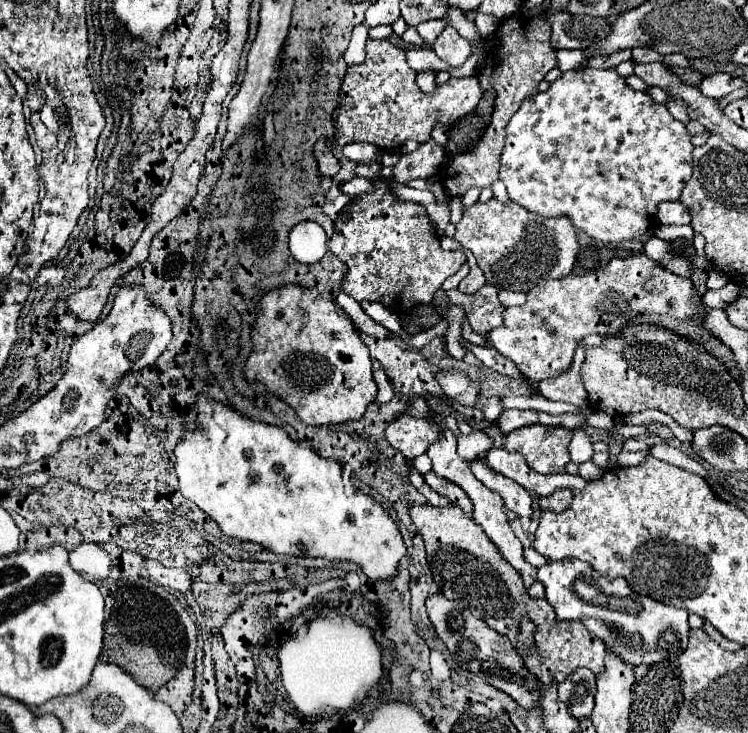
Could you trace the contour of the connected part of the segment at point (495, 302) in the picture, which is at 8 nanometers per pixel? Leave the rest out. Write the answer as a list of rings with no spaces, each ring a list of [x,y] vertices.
[[[485,284],[479,294],[461,294],[459,290],[447,292],[449,302],[461,306],[469,314],[471,328],[479,332],[481,336],[487,336],[491,328],[503,324],[503,312],[505,306],[497,298],[497,288],[491,284]]]

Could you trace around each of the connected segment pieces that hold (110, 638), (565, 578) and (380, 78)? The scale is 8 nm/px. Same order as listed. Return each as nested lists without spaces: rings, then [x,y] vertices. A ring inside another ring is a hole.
[[[121,584],[113,598],[113,612],[103,626],[105,636],[99,660],[119,664],[137,684],[155,692],[159,686],[175,678],[175,674],[183,668],[187,650],[185,628],[179,622],[175,610],[161,596],[147,592],[147,588]]]
[[[549,560],[537,568],[537,582],[545,586],[545,598],[555,608],[559,620],[579,620],[627,664],[651,670],[661,662],[675,662],[677,656],[687,648],[691,630],[687,624],[687,610],[665,606],[647,596],[639,596],[623,578],[609,582],[607,578],[599,576],[587,562]],[[575,584],[579,586],[579,592],[575,590]]]
[[[369,38],[365,46],[365,54],[367,56],[363,64],[349,66],[345,72],[345,78],[341,84],[341,108],[335,124],[335,136],[331,140],[333,148],[345,146],[349,142],[369,142],[381,150],[397,150],[409,138],[417,142],[427,142],[431,138],[431,128],[435,122],[443,122],[445,126],[449,126],[463,114],[475,110],[481,100],[483,90],[479,86],[477,74],[471,78],[449,78],[443,86],[437,88],[433,96],[427,96],[415,84],[415,72],[405,62],[405,50],[393,46],[389,40]]]

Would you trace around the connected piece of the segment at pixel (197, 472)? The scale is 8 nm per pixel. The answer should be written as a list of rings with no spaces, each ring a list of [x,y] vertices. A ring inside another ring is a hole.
[[[199,396],[197,414],[201,430],[187,430],[175,448],[179,488],[185,498],[195,502],[209,518],[217,522],[225,536],[239,542],[259,544],[275,554],[327,558],[341,562],[349,560],[359,564],[363,574],[371,580],[393,580],[397,576],[397,566],[407,552],[397,524],[371,496],[363,492],[353,496],[345,494],[341,466],[335,460],[321,458],[313,450],[303,450],[287,436],[283,428],[253,422],[237,410],[209,400],[207,396]]]

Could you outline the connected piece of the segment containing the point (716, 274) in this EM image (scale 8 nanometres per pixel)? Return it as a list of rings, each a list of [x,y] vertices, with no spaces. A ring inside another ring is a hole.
[[[711,270],[711,272],[709,272],[709,280],[707,280],[707,288],[709,288],[709,290],[719,290],[719,288],[723,288],[727,282],[729,282],[729,276],[727,276],[727,274],[723,274],[723,272],[719,272],[719,270]]]

